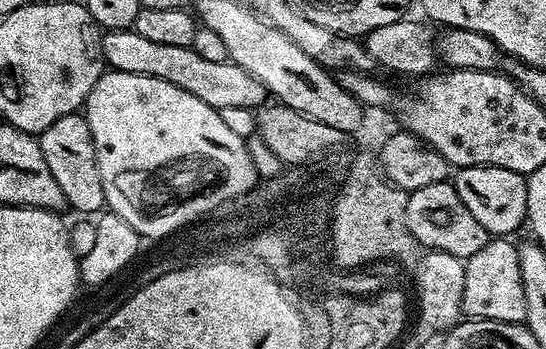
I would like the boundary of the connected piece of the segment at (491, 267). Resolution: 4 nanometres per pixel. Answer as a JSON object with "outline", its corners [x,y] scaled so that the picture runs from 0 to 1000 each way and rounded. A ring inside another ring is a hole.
{"outline":[[[907,676],[892,691],[881,722],[853,742],[848,897],[863,917],[963,926],[962,814],[954,802],[954,745],[945,696]]]}

